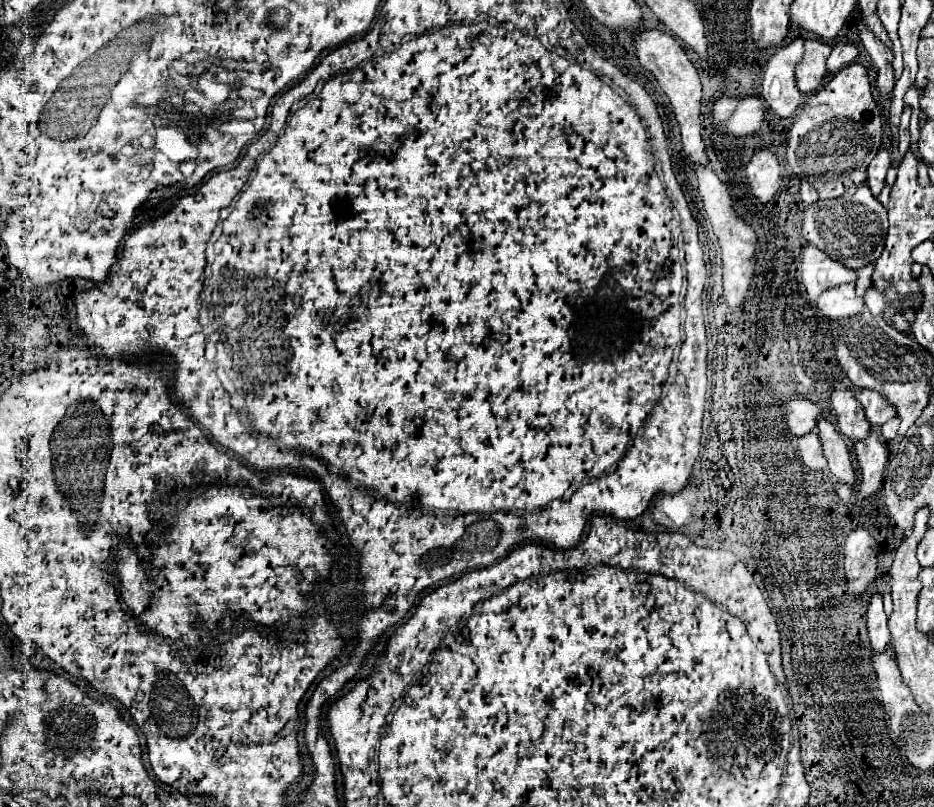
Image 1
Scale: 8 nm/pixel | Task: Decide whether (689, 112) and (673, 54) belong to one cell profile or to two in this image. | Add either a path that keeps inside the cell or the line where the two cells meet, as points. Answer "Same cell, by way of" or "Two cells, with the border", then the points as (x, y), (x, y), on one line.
Same cell, by way of (687, 88)

